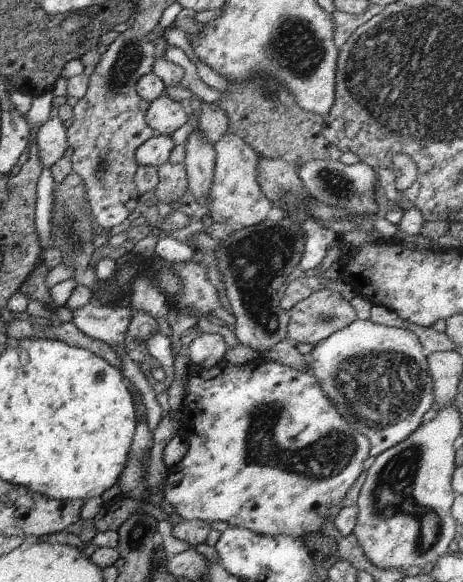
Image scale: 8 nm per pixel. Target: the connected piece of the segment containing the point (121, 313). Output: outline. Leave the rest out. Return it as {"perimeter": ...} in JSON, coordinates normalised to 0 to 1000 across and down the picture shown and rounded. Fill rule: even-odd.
{"perimeter":[[[192,521],[164,536],[153,533],[151,550],[171,565],[186,567],[186,577],[272,601],[272,570],[285,550],[281,526],[212,527]]]}

